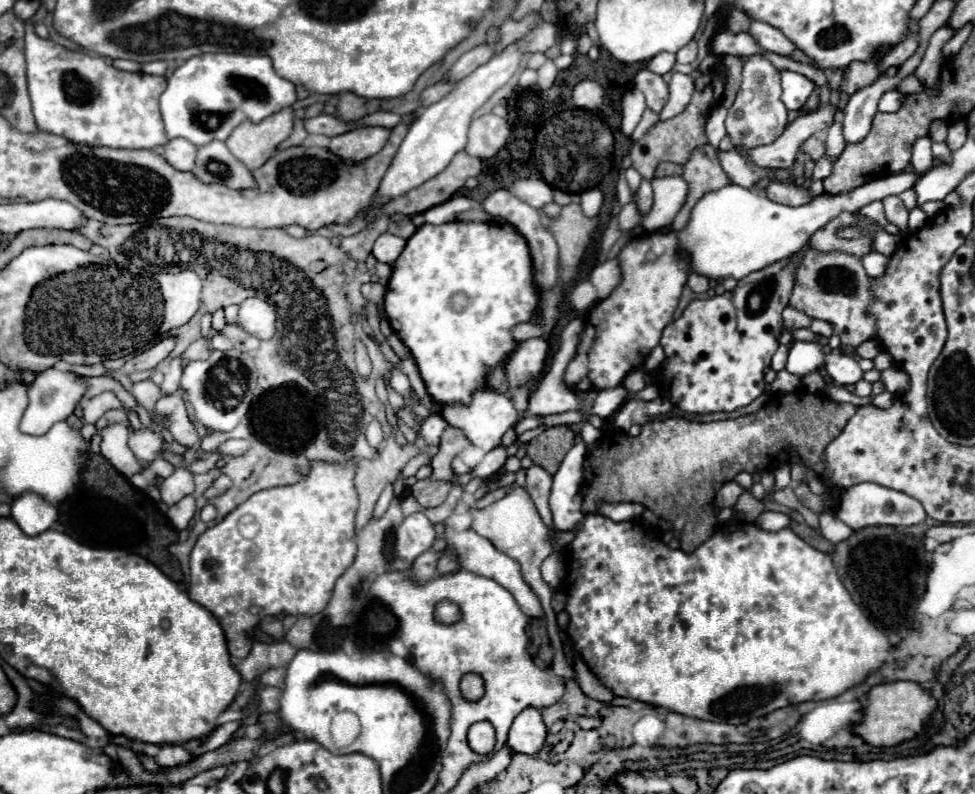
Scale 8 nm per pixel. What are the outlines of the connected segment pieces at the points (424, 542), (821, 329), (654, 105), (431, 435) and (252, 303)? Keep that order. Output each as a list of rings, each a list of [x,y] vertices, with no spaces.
[[[421,512],[411,514],[397,528],[395,552],[401,560],[413,562],[419,554],[433,546],[435,538],[437,536],[433,532],[433,524],[427,520],[427,516]]]
[[[817,318],[811,322],[809,330],[815,332],[815,334],[821,334],[821,336],[825,336],[825,338],[831,338],[831,334],[833,334],[833,326],[831,326],[829,322],[825,322],[825,320],[817,320]]]
[[[647,68],[639,70],[637,76],[635,76],[635,88],[639,88],[645,94],[647,106],[651,110],[661,112],[661,108],[665,106],[667,94],[669,94],[669,86],[659,74],[655,74],[655,72],[647,70]]]
[[[433,414],[433,416],[429,416],[429,418],[423,422],[423,428],[421,428],[427,444],[437,444],[439,438],[441,438],[441,432],[445,430],[445,426],[447,426],[447,420],[443,418],[443,414]]]
[[[247,298],[239,304],[237,324],[255,338],[267,340],[275,336],[275,308],[261,298]]]

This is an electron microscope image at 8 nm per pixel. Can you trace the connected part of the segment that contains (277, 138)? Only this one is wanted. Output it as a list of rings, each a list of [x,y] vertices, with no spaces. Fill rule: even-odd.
[[[283,108],[281,112],[265,118],[261,124],[239,124],[225,144],[249,170],[257,170],[269,160],[275,148],[291,134],[291,130],[293,110]]]

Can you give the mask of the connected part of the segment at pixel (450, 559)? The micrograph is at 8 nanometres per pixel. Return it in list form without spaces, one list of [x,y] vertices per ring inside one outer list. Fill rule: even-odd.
[[[445,550],[443,556],[437,560],[437,572],[439,574],[451,574],[455,570],[457,570],[457,560],[449,550]]]

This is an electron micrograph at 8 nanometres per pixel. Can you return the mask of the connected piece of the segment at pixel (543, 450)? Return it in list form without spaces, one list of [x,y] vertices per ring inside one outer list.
[[[567,426],[547,428],[543,434],[539,434],[527,444],[527,456],[535,464],[549,470],[549,474],[555,474],[563,462],[563,456],[567,454],[567,446],[565,446],[567,434],[565,432],[567,432]]]

